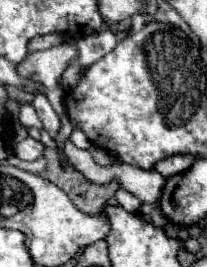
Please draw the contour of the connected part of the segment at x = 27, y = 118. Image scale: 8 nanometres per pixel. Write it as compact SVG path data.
M24 104L24 106L20 108L18 120L20 120L20 124L24 124L24 126L36 126L36 128L42 128L42 124L40 124L40 120L38 120L38 116L36 116L36 110L34 110L32 106L28 106L28 104Z

